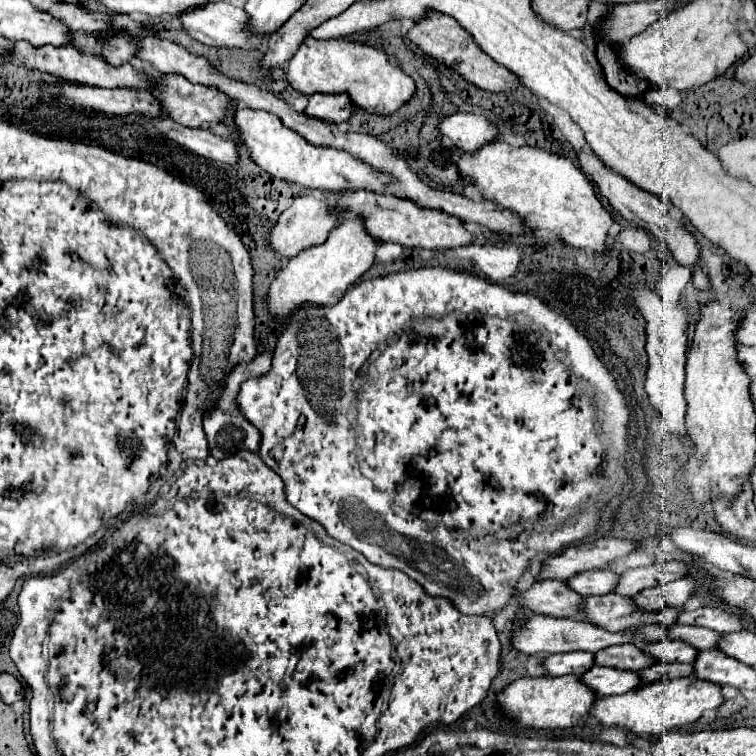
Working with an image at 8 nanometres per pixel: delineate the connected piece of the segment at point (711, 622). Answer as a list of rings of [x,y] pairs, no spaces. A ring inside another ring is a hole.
[[[711,606],[697,608],[693,612],[681,610],[675,622],[677,624],[691,624],[691,626],[705,626],[705,628],[711,628],[711,630],[715,630],[719,634],[735,632],[735,630],[741,628],[739,616],[723,612],[721,608],[711,608]]]

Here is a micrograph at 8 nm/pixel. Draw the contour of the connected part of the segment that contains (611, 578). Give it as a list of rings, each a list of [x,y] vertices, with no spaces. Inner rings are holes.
[[[589,570],[579,572],[565,580],[565,584],[575,590],[581,596],[595,596],[595,594],[609,594],[613,590],[613,584],[617,582],[617,576],[609,570]]]

